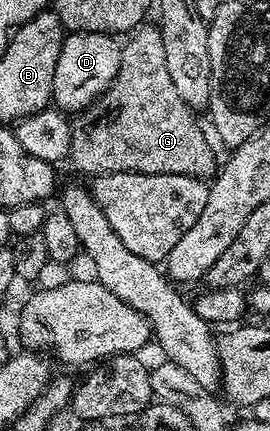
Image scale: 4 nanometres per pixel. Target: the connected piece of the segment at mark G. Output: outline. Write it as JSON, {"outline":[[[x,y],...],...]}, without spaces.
{"outline":[[[149,25],[138,26],[124,39],[119,72],[107,91],[107,97],[98,98],[92,106],[80,111],[72,119],[71,162],[88,176],[131,172],[186,174],[202,180],[212,179],[219,170],[219,158],[217,162],[208,140],[201,135],[201,130],[193,119],[194,111],[181,99],[179,92],[175,92],[175,84],[171,84],[171,72],[167,72],[167,52],[163,52],[163,36],[156,25]]]}

